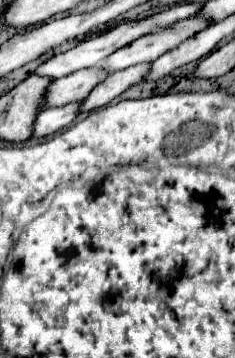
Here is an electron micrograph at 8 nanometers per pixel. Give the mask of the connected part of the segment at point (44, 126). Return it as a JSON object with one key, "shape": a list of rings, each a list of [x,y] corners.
{"shape":[[[68,104],[62,108],[50,108],[40,112],[40,116],[36,116],[36,124],[32,126],[32,138],[46,138],[72,124],[78,116],[78,106],[80,104]]]}

